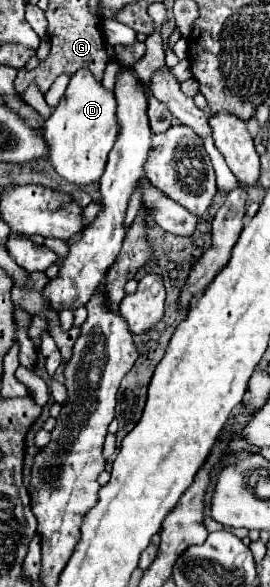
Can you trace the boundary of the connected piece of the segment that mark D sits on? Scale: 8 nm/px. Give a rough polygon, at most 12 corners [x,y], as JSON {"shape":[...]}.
{"shape":[[86,68],[44,122],[64,180],[98,182],[120,134],[114,92]]}

